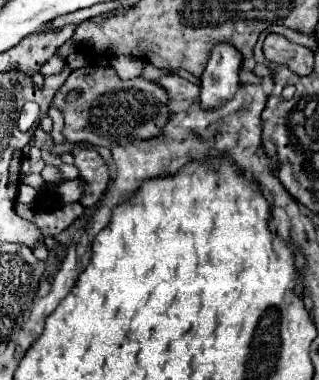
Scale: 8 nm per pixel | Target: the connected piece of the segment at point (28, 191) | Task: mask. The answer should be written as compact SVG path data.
M19 183L18 186L18 196L17 201L22 202L24 204L28 204L30 202L35 202L38 198L39 194L38 191L32 188L31 186Z

